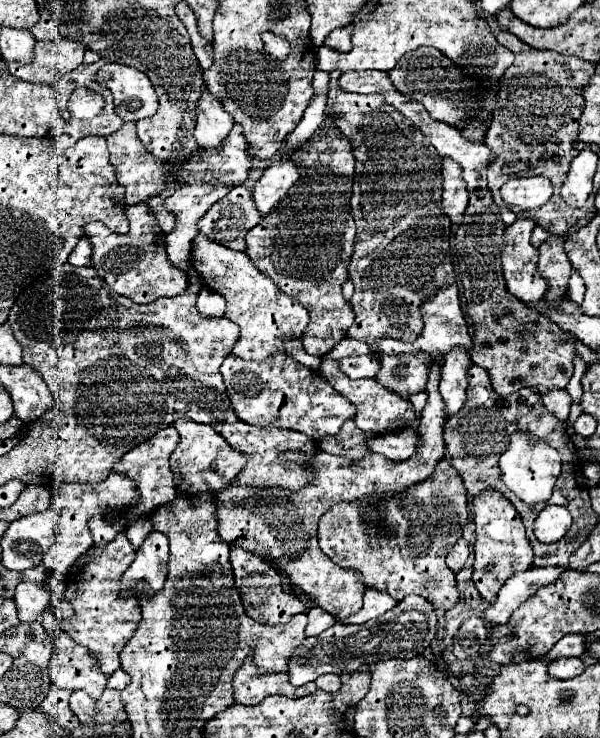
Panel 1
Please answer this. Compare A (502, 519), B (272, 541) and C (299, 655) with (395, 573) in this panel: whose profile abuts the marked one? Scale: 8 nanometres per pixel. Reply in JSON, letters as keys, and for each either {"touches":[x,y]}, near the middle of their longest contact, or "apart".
{"A":{"touches":[470,507]},"B":{"touches":[329,556]},"C":{"touches":[424,598]}}

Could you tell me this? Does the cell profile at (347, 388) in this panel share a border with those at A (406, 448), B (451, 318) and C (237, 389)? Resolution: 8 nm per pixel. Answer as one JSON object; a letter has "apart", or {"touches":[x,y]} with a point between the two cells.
{"A":{"touches":[392,431]},"B":{"touches":[331,358]},"C":{"touches":[338,392]}}

